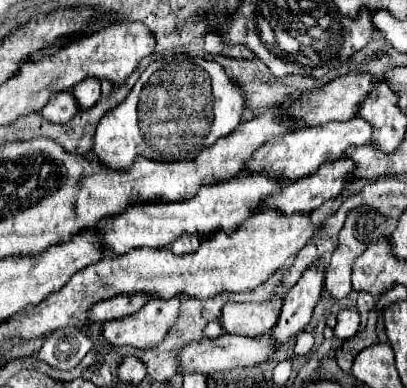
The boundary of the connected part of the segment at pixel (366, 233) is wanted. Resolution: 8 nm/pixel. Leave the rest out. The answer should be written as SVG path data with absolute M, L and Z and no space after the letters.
M355 209L349 213L347 221L345 221L345 227L343 231L339 233L339 245L337 249L333 251L333 257L331 257L331 265L325 273L325 293L333 299L333 301L345 301L349 297L349 293L353 291L351 287L351 275L353 275L353 265L355 265L355 259L371 245L375 243L381 235L387 233L385 229L385 223L387 219L381 217L379 213L375 213L373 209Z

